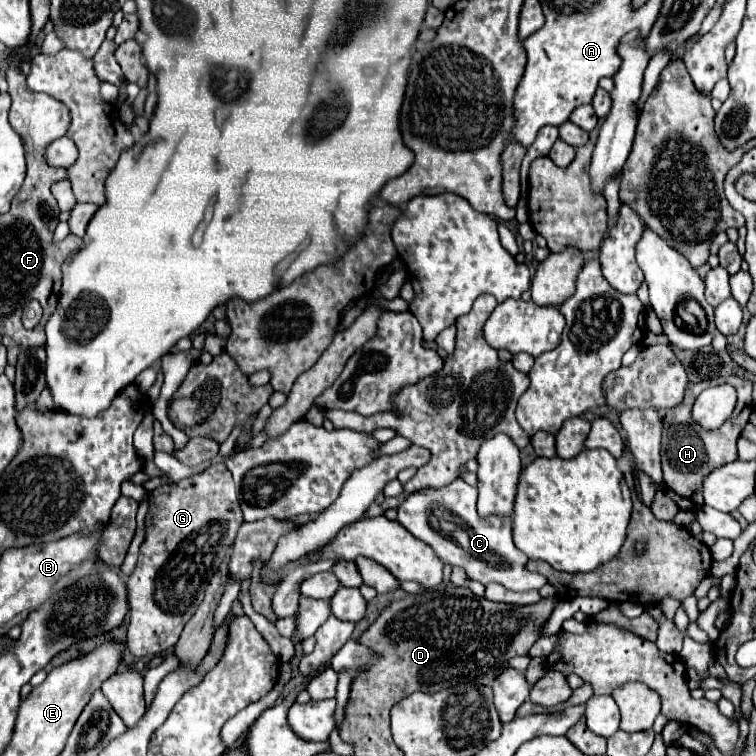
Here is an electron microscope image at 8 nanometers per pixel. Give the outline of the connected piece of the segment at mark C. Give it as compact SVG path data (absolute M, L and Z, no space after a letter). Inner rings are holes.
M462 466L460 476L452 486L426 488L410 494L402 506L398 506L398 522L410 530L416 538L434 548L444 564L460 566L466 570L470 580L490 584L498 582L508 590L538 590L546 584L546 578L536 572L526 570L526 554L522 554L512 542L512 518L510 516L490 516L484 522L476 514L476 488L466 486L462 480L466 466ZM432 516L436 528L432 526Z

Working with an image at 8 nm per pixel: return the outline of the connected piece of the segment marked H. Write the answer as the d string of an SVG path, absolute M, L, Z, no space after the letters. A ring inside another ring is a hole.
M728 376L728 378L718 378L718 380L704 380L698 384L688 386L684 400L674 406L664 410L664 432L662 432L662 470L664 470L664 482L668 488L668 496L680 506L680 510L696 510L702 506L702 498L698 496L702 490L702 478L706 474L710 474L714 468L724 466L728 462L736 460L736 440L740 430L748 424L748 416L752 414L754 406L752 406L752 382L748 378L740 378L740 376ZM728 382L738 390L738 404L734 410L734 416L730 420L726 420L720 430L698 430L692 422L692 404L696 400L696 396L708 388L708 384L722 384Z

